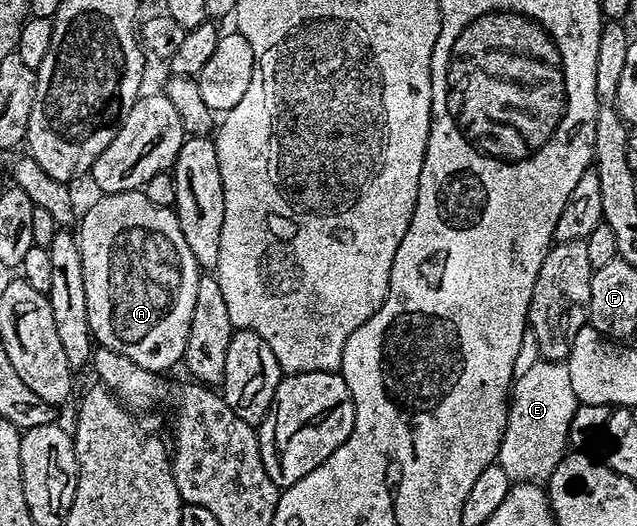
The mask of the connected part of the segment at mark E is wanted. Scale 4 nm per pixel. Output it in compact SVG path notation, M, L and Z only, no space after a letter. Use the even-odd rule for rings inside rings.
M537 359L516 376L510 390L507 425L496 460L512 482L535 483L548 478L567 451L570 423L578 404L571 389L570 371L564 362Z

